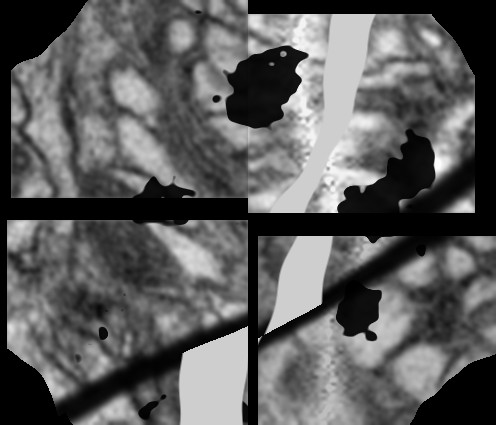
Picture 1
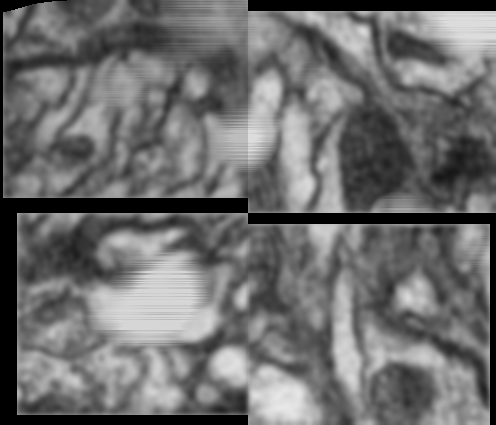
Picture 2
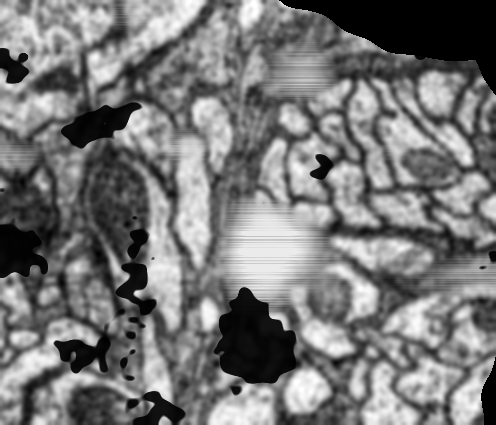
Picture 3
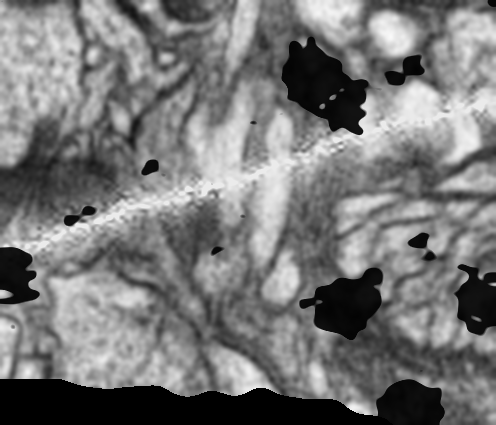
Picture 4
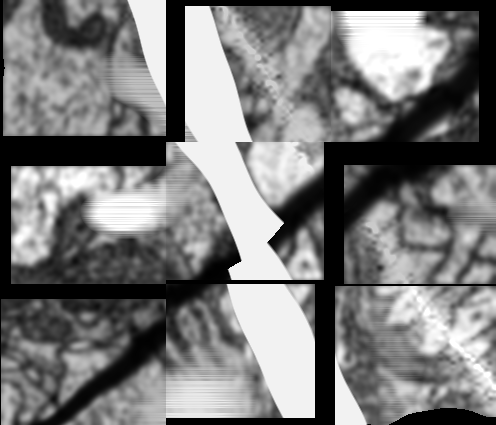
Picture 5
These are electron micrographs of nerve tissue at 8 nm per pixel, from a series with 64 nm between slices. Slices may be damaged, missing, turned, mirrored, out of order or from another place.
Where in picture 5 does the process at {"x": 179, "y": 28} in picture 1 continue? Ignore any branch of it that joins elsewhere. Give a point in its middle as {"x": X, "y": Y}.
{"x": 403, "y": 312}

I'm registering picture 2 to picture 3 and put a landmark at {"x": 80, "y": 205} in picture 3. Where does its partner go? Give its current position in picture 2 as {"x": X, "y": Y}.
{"x": 403, "y": 158}

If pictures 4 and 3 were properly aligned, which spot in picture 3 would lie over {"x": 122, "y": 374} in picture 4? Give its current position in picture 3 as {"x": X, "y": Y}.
{"x": 53, "y": 18}

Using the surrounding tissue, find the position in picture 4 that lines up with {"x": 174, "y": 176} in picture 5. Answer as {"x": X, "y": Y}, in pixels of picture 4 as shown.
{"x": 152, "y": 119}

